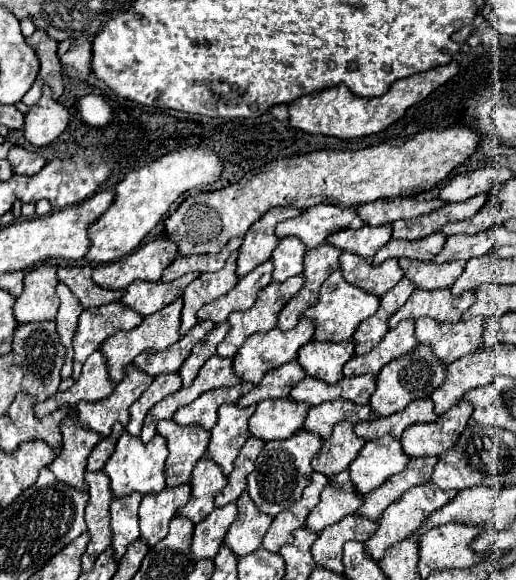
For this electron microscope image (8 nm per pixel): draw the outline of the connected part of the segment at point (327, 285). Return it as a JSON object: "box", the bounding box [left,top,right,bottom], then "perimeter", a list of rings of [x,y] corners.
{"box":[302,271,380,343],"perimeter":[[[334,271],[320,287],[320,297],[314,305],[310,305],[302,317],[312,319],[316,331],[314,331],[314,341],[330,341],[330,343],[340,343],[352,337],[352,333],[356,331],[356,327],[372,317],[378,311],[378,303],[380,299],[376,295],[364,293],[362,289],[354,289],[352,285],[348,285],[342,277],[340,271]]]}

